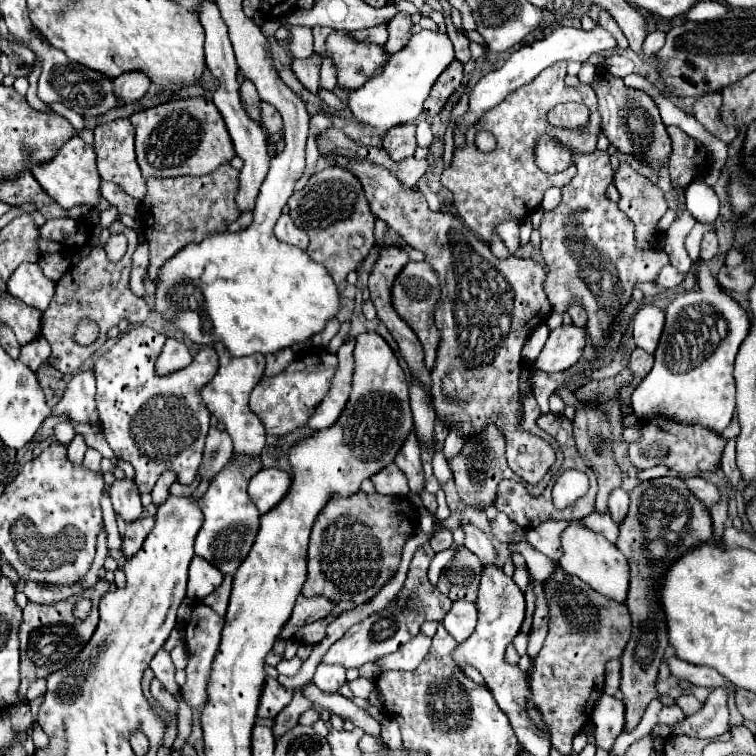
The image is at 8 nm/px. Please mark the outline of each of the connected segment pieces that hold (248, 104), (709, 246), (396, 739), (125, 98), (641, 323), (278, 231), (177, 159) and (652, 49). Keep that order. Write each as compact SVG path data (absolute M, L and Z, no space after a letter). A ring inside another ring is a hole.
M245 81L245 83L241 85L241 103L243 103L247 115L249 115L253 121L261 123L261 119L259 119L259 117L261 117L261 111L259 111L261 99L259 99L259 95L257 95L255 85L251 85L251 81Z
M713 231L705 233L703 235L703 241L701 241L701 259L703 261L709 261L711 257L715 257L719 245L717 245L717 235Z
M385 719L381 723L381 733L383 733L383 741L389 749L403 749L403 743L401 743L401 731L399 731L399 725L395 725L395 721L391 719Z
M123 73L123 77L117 77L113 81L113 93L121 101L121 105L127 105L145 97L149 85L151 83L147 81L147 77L143 77L143 73Z
M643 305L633 319L633 339L635 345L647 353L655 353L661 331L665 323L665 313L655 305Z
M281 215L277 225L275 225L275 237L283 243L291 243L299 249L307 249L309 245L309 237L307 233L303 233L299 227L295 227L295 223L291 221L289 215Z
M205 97L175 99L171 103L133 113L129 121L135 127L135 155L145 179L209 175L219 165L235 157L227 125L213 101Z
M653 31L647 35L645 43L643 43L643 53L645 55L653 55L657 53L661 47L665 45L665 33L663 31Z

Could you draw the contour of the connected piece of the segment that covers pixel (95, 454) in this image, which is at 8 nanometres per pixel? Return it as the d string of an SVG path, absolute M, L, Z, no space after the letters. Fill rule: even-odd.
M87 449L83 465L87 465L87 469L95 469L95 471L101 473L101 459L103 459L103 455L101 455L99 451L95 451L95 449Z

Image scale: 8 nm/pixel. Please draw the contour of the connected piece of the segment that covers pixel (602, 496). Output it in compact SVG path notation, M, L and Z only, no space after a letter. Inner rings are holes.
M583 405L577 411L575 423L573 423L573 433L575 433L575 443L577 449L583 457L583 461L593 469L593 473L597 475L597 483L599 483L599 491L597 491L597 499L595 499L595 513L607 513L607 497L613 489L621 487L621 471L613 459L613 451L611 451L611 427L607 423L607 417L603 413L599 413L595 407L591 405Z

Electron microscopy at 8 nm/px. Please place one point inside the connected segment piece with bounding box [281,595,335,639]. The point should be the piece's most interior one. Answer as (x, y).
(307, 609)

